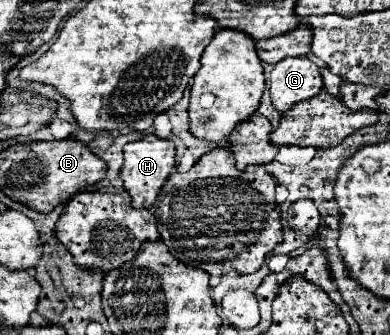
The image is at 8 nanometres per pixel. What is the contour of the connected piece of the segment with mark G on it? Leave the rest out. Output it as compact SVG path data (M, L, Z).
M288 57L274 65L270 77L272 103L280 113L286 113L296 103L312 99L322 91L320 69L306 57Z

